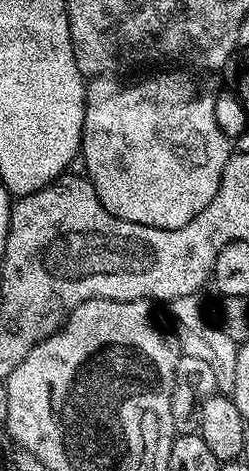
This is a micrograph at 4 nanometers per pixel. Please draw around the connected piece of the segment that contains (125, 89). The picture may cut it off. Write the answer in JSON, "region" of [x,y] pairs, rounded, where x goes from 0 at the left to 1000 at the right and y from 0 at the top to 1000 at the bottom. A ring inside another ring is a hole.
{"region":[[[639,155],[627,163],[590,163],[578,172],[474,172],[462,159],[373,163],[345,174],[349,217],[341,219],[341,261],[333,263],[333,306],[325,310],[325,350],[341,361],[341,374],[390,406],[390,423],[454,456],[490,469],[518,473],[566,473],[582,482],[631,482],[635,486],[723,486],[743,482],[839,431],[855,431],[855,414],[871,414],[888,372],[904,363],[904,346],[936,329],[936,299],[896,285],[880,268],[880,248],[863,242],[863,189],[839,174],[815,172],[795,180],[751,155]]]}

